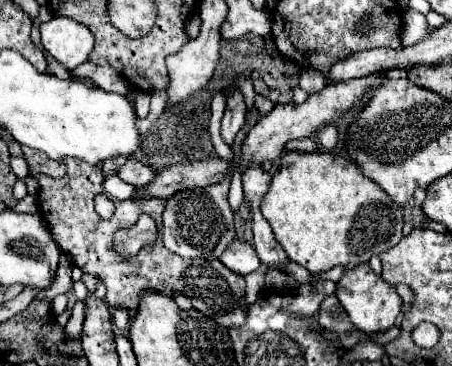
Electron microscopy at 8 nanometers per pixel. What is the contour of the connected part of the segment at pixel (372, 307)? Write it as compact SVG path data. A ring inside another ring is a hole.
M361 264L355 268L347 268L341 276L341 280L337 282L337 290L335 296L339 298L339 302L343 304L343 308L347 310L351 322L365 334L377 334L377 332L385 332L387 328L391 328L395 324L397 314L401 312L401 296L397 294L395 286L385 282L381 276L377 276L369 264Z

